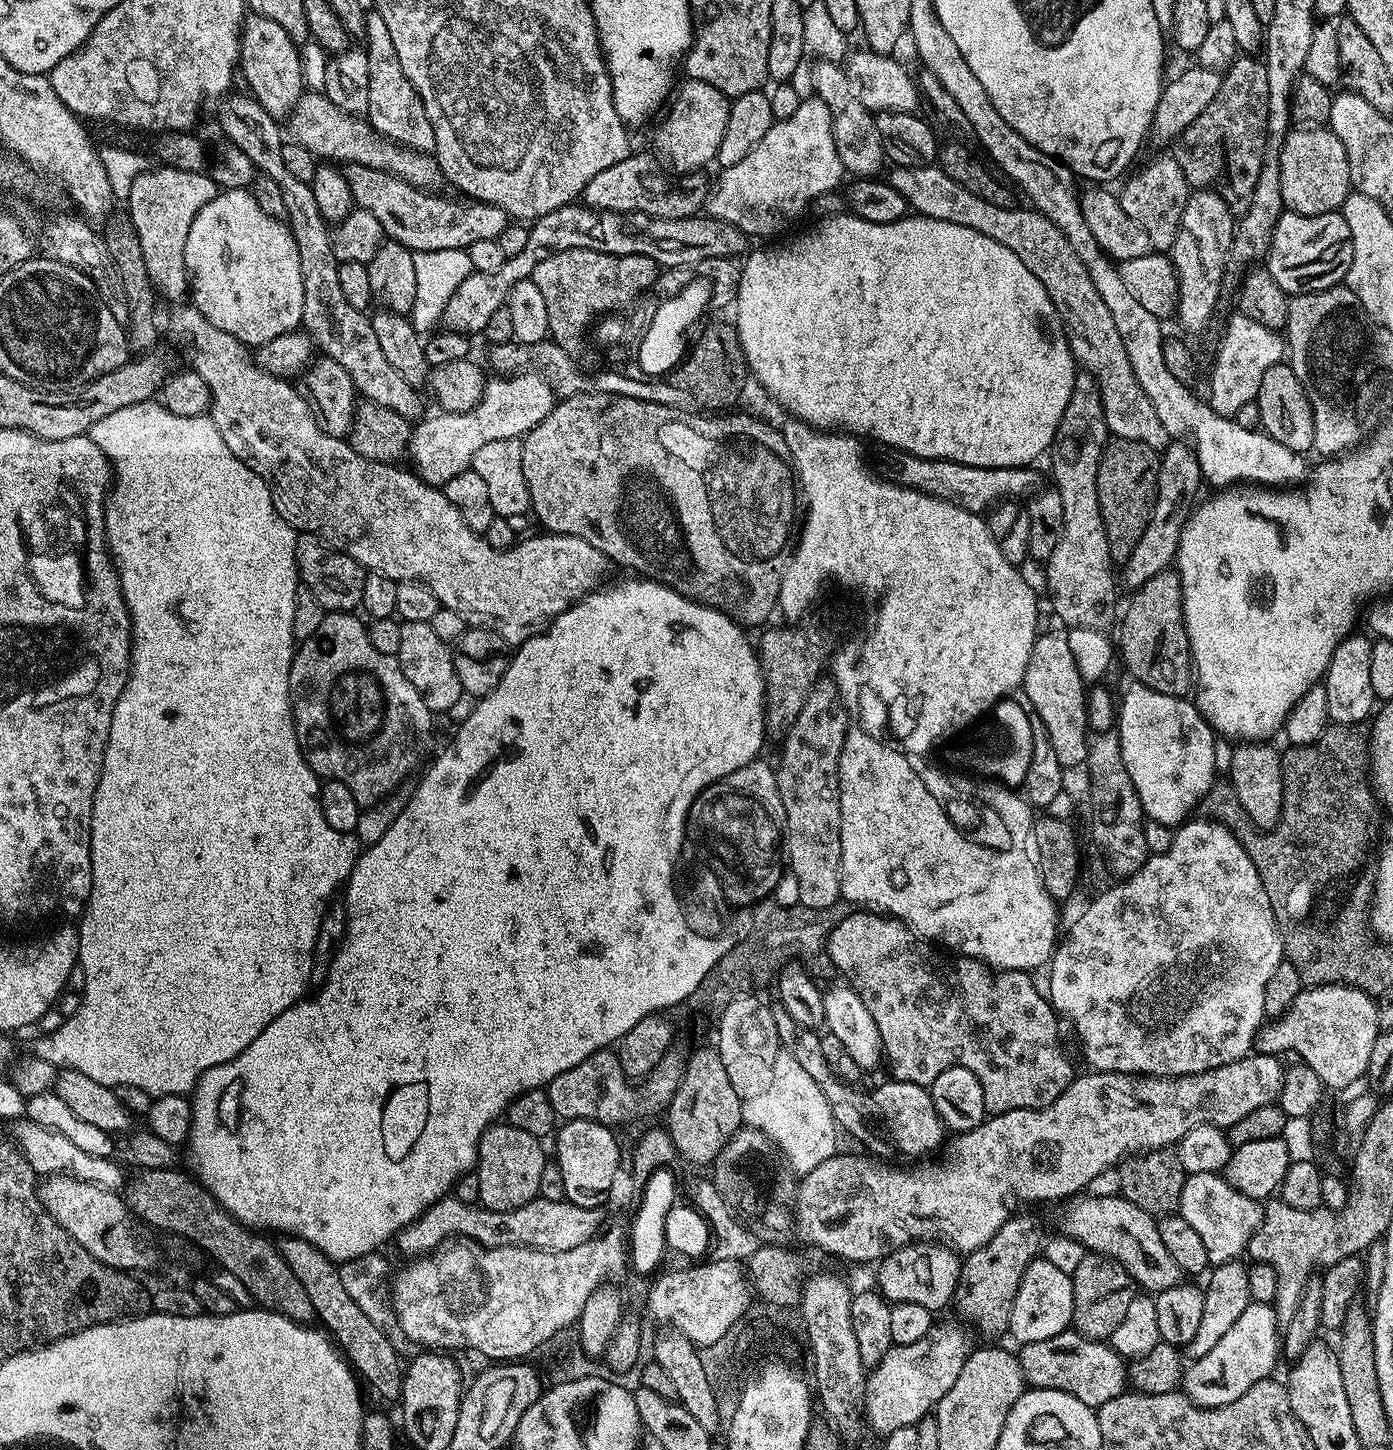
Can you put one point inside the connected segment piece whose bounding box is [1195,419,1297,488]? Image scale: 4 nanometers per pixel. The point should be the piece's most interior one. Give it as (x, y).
(1244, 454)

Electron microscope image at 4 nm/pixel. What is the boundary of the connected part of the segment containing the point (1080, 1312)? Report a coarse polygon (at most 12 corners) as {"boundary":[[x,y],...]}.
{"boundary":[[1108,1256],[1070,1273],[1072,1324],[1089,1340],[1118,1330],[1138,1285]]}

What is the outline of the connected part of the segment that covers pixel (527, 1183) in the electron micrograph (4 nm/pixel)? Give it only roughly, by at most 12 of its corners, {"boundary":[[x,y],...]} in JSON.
{"boundary":[[507,1122],[480,1140],[479,1203],[510,1211],[540,1196],[541,1137]]}

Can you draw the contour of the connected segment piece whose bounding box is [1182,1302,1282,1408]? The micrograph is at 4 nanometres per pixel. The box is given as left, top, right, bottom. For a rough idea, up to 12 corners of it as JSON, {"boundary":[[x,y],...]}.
{"boundary":[[1250,1303],[1210,1354],[1183,1395],[1226,1406],[1281,1359],[1275,1307]]}

